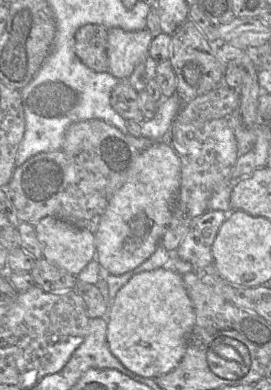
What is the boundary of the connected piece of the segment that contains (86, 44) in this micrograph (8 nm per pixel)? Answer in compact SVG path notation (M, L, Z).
M86 24L80 27L74 37L74 49L77 57L96 72L108 72L108 30L98 24Z

